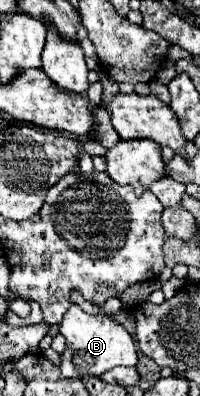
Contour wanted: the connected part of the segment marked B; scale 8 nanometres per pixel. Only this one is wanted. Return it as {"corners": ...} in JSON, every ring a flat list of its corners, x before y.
{"corners":[[72,304,64,314,60,324,60,334,66,338,66,350,62,352,60,370,66,378,84,378,84,376,102,376,114,366,136,366,136,346,132,336,118,326,110,316,92,316]]}

